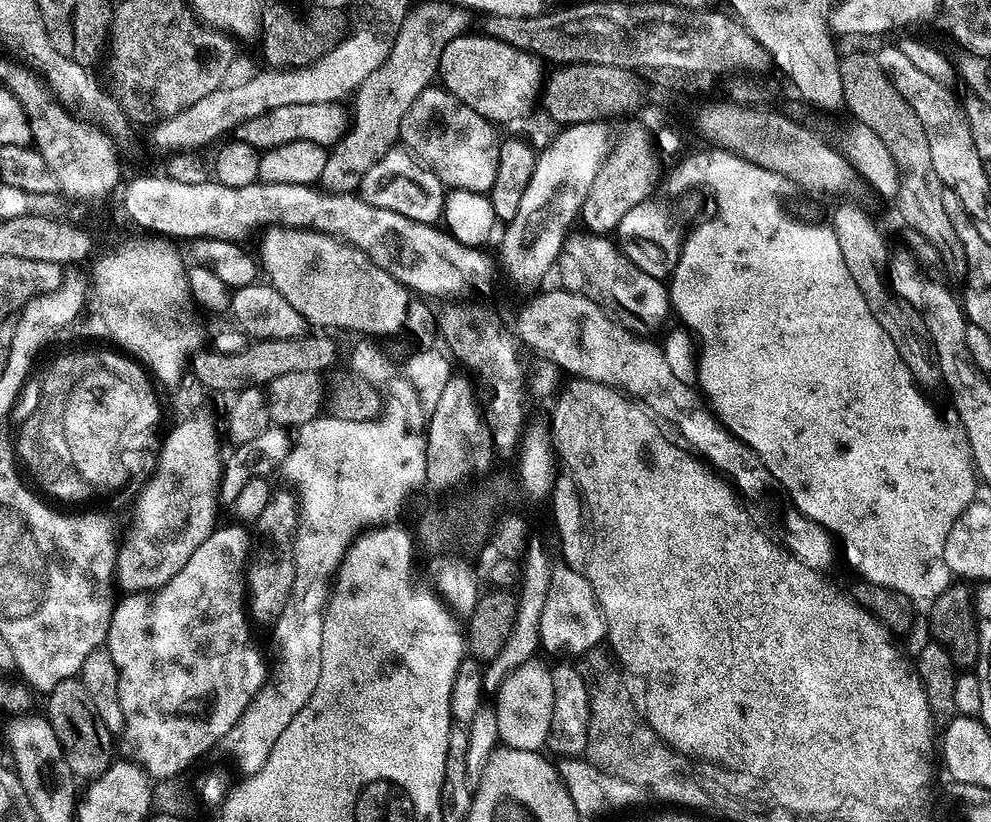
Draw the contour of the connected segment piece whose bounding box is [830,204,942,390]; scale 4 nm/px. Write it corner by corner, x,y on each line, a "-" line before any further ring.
840,204
836,208
830,220
830,226
838,238
838,250
842,250
842,259
850,269
854,277
854,283
858,290
862,290
862,298
866,298
866,306
870,306
870,314
878,321
878,326
890,334
894,342
894,350
906,362
912,379
921,389
940,388
941,378
938,366
938,358
932,345
930,334
921,315
911,306
910,302
904,301
898,293
892,290
885,273
889,271
890,249
884,241
882,233
876,229
876,224
856,204

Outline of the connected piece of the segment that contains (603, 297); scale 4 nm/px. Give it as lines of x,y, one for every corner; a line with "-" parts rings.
573,231
564,237
559,254
558,271
560,270
560,280
564,283
561,285
567,291
590,298
605,313
611,314
637,334
643,333
644,327
656,326
670,316
671,300
663,281
640,270
607,235
579,231

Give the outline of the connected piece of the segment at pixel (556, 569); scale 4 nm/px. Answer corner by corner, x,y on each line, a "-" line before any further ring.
555,561
552,567
550,590
543,608
546,637
542,644
545,649
550,648
554,652
570,652
580,656
597,647
607,637
607,624
587,575
574,570
573,565
562,562

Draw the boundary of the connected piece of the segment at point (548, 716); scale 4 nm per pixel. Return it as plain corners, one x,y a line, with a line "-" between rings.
540,658
527,660
503,680
503,684
496,690
496,717
498,718
498,732
501,743
505,747
514,749
539,751
547,745
550,722
553,720
554,686
551,667
545,665

